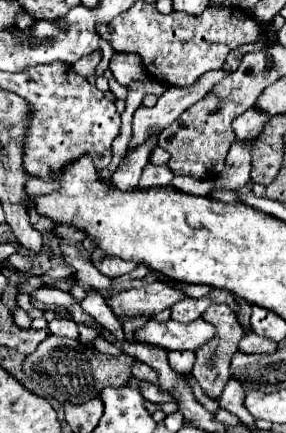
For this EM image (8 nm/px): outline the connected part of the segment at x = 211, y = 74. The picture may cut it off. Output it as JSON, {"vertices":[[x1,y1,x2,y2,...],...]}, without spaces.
{"vertices":[[226,69,208,71,188,87,168,87,154,107,138,107,134,113,134,133,130,143,142,143,144,139,148,139,148,127,152,127,152,123,160,123,160,129,168,127,190,105,204,99,214,89,214,85,228,75,230,71]]}

